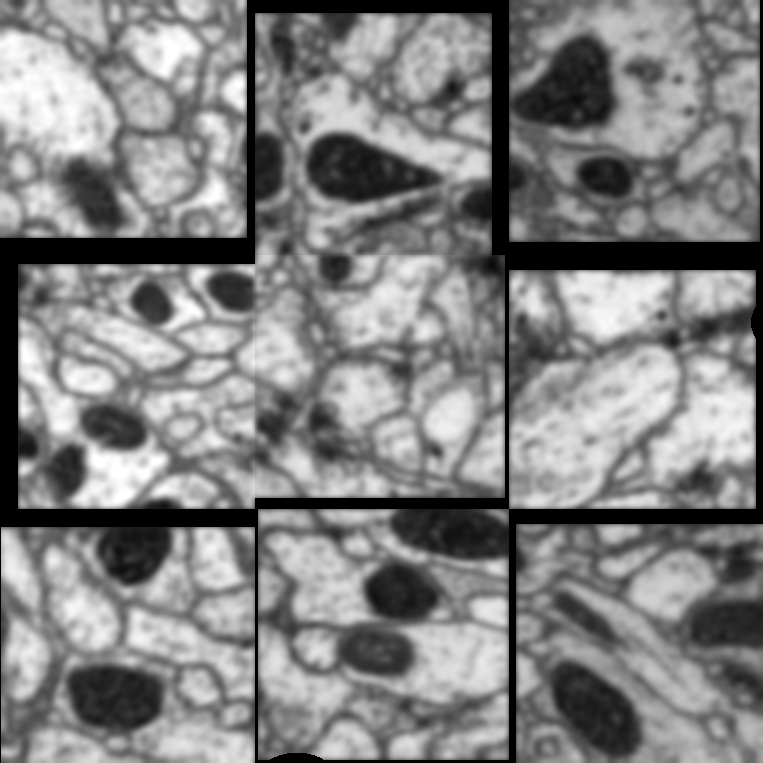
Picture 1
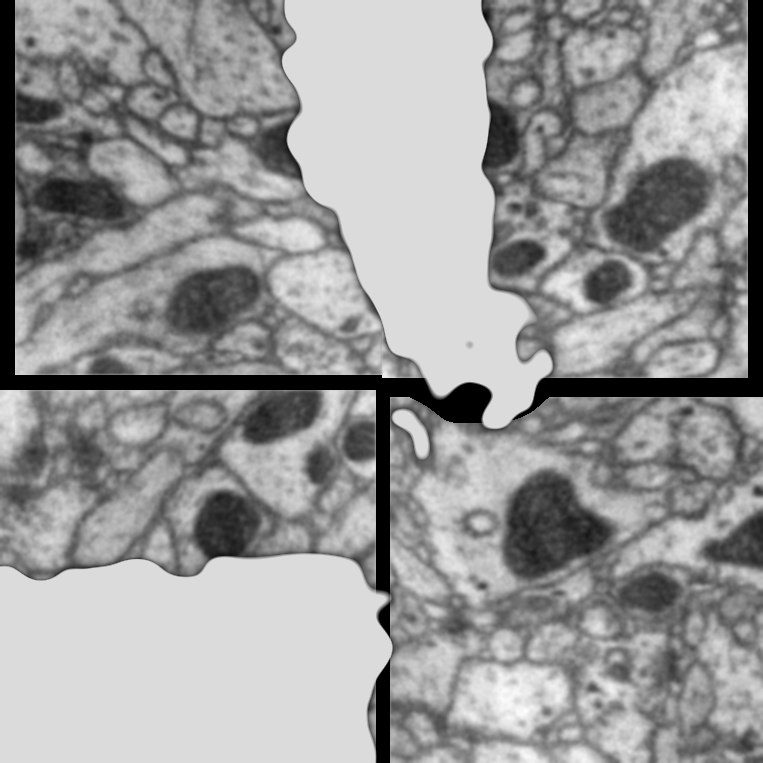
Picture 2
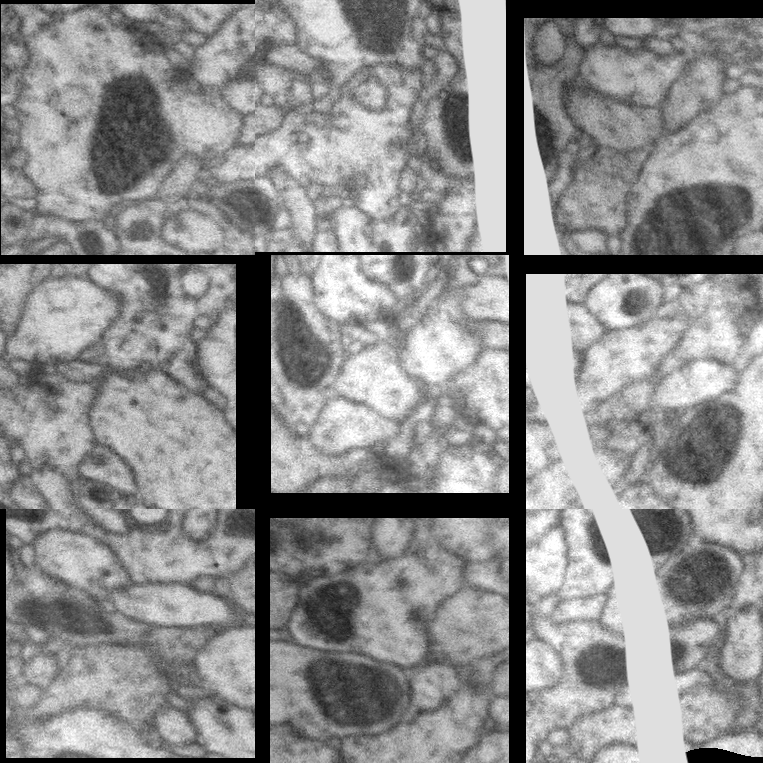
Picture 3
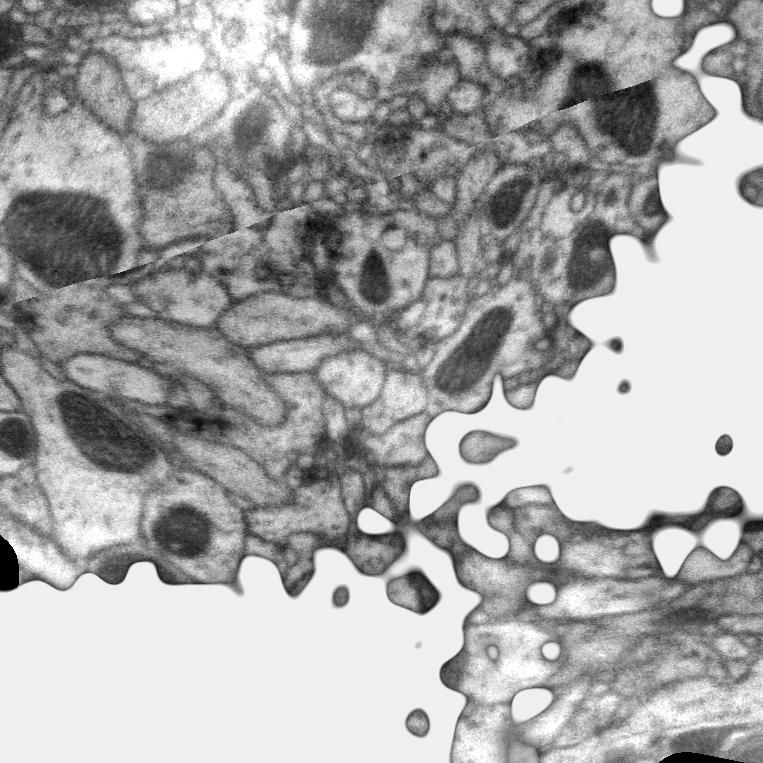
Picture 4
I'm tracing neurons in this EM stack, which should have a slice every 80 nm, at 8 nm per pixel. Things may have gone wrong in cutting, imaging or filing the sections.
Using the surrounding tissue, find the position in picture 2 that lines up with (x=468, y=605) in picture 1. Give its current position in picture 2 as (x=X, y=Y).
(x=329, y=232)

